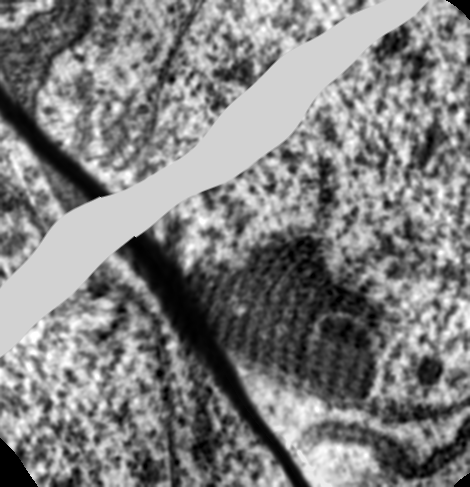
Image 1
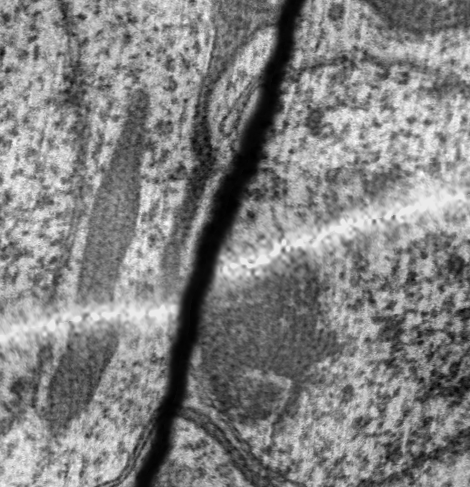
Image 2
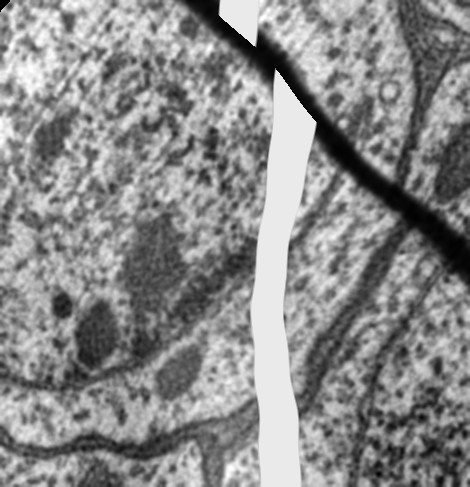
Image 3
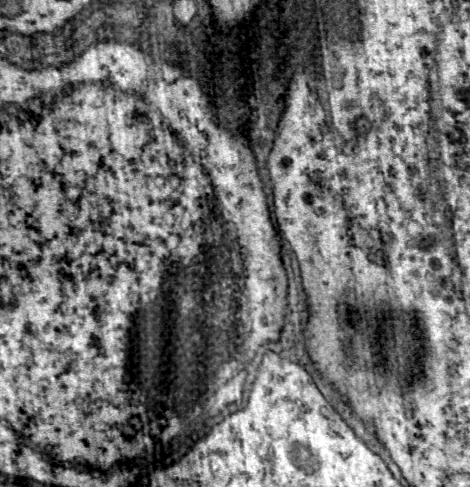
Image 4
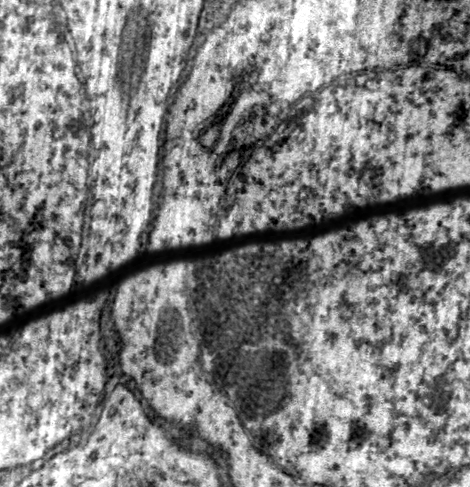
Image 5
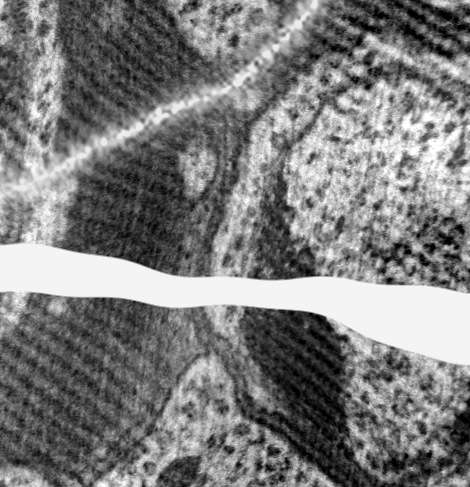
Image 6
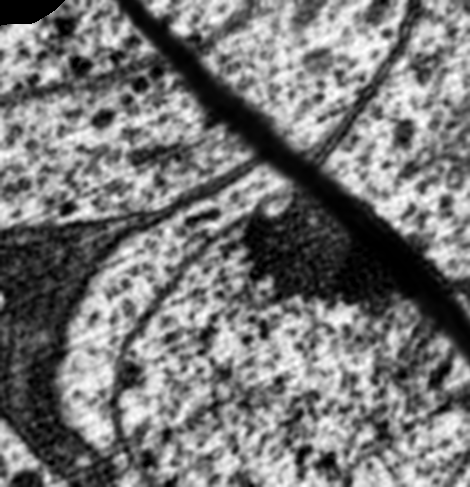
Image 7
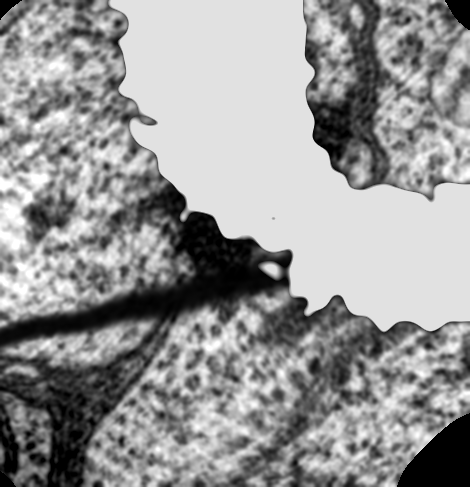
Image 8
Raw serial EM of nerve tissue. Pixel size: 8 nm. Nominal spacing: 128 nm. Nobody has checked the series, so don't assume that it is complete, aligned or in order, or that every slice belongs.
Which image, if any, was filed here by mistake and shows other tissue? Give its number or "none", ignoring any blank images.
none

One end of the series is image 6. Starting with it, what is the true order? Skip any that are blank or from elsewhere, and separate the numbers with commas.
6, 4, 7, 8, 2, 1, 5, 3

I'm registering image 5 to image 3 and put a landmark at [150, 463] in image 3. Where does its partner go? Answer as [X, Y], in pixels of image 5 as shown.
[140, 447]

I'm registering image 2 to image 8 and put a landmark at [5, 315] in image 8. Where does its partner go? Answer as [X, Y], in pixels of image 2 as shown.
[359, 71]

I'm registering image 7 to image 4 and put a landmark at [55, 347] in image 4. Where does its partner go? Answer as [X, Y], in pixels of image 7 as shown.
[404, 368]

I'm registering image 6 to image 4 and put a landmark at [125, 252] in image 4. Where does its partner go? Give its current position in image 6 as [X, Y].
[353, 225]

